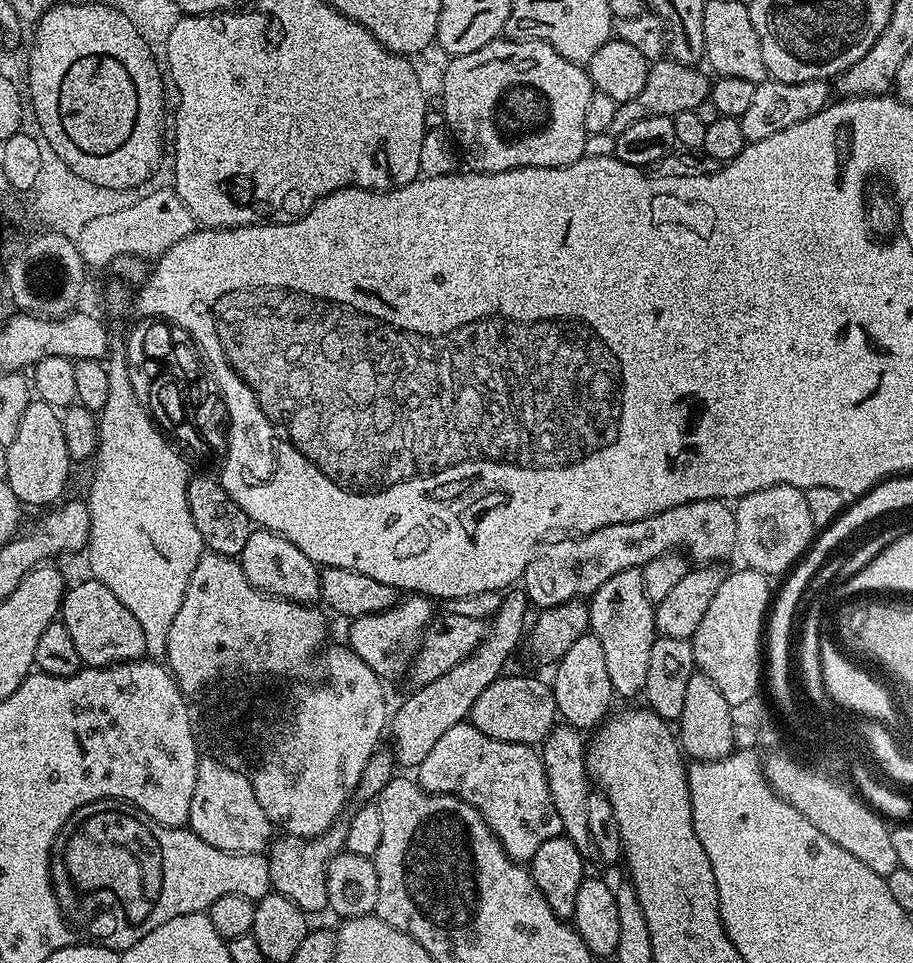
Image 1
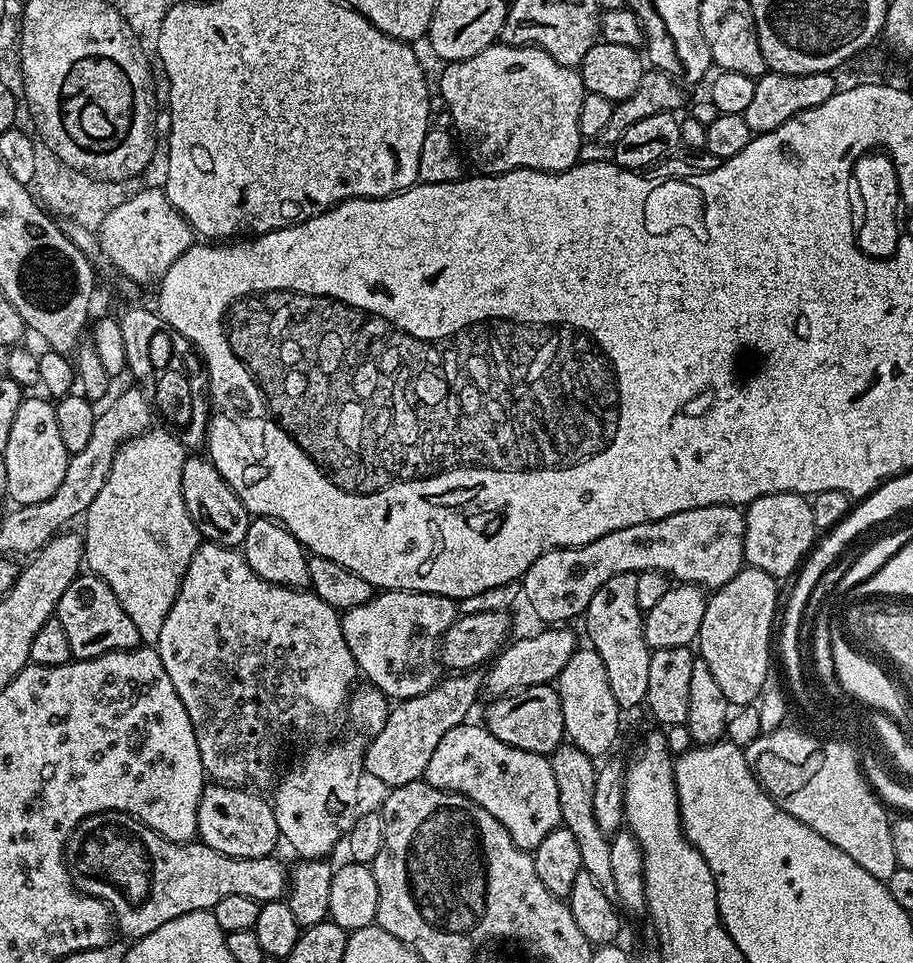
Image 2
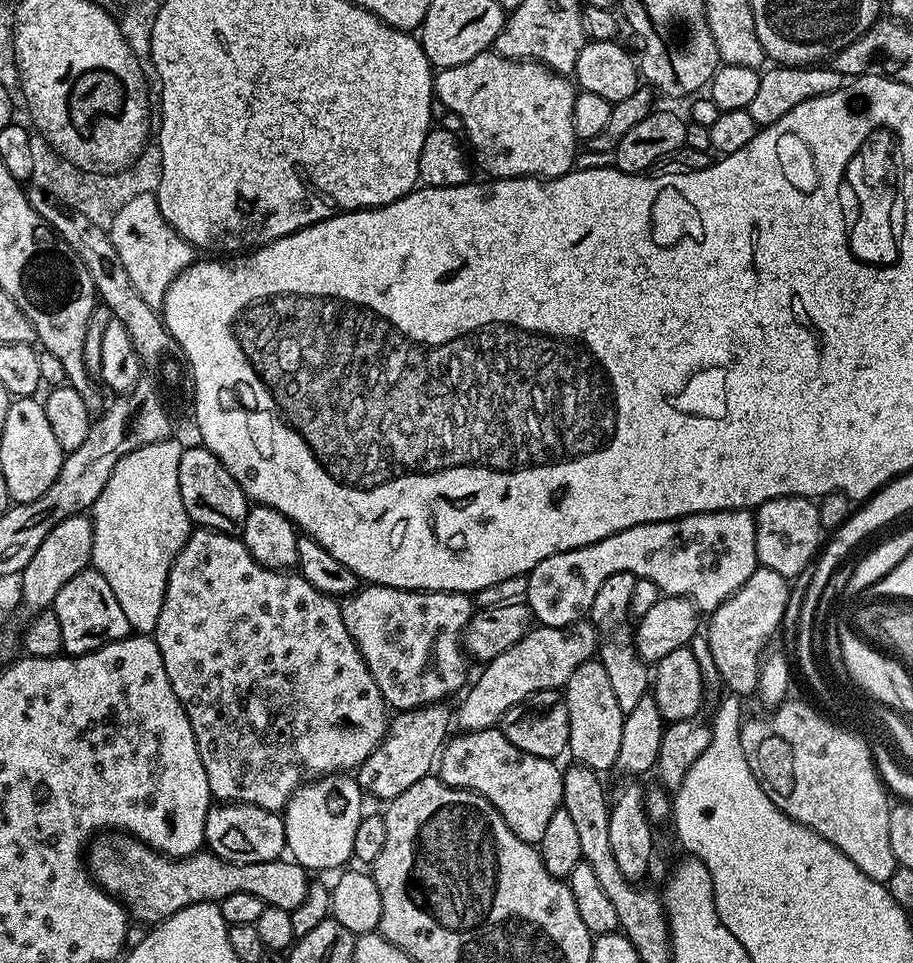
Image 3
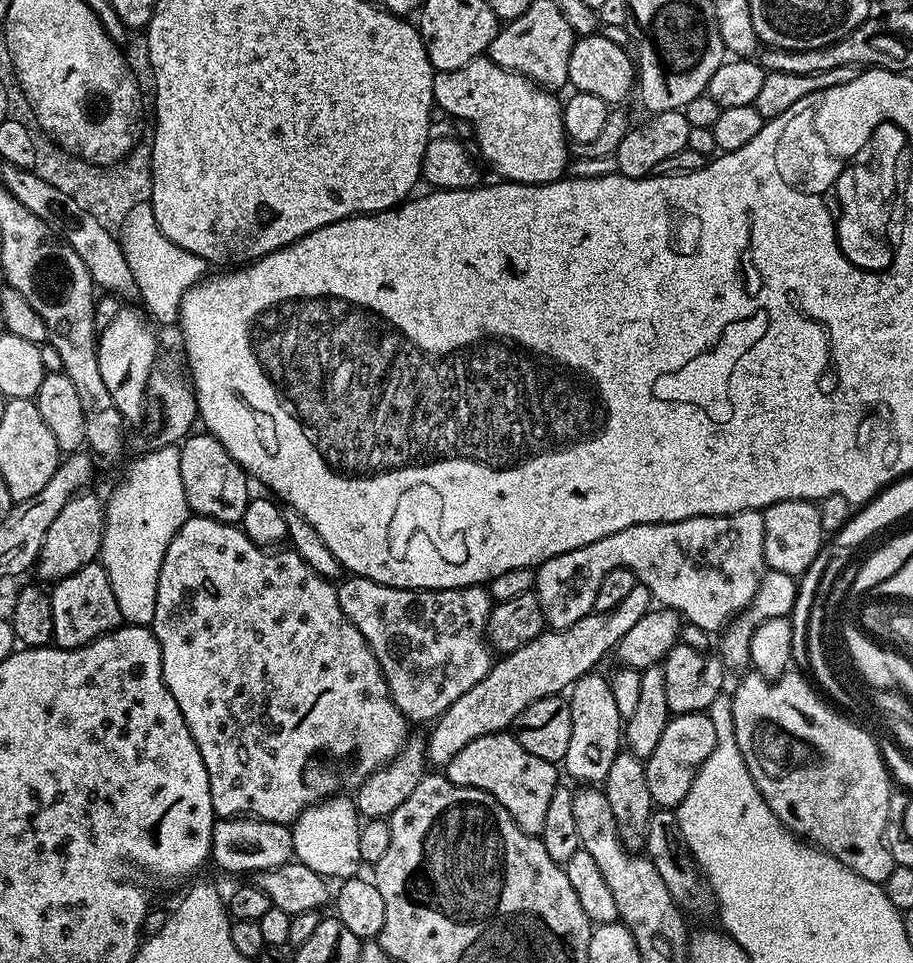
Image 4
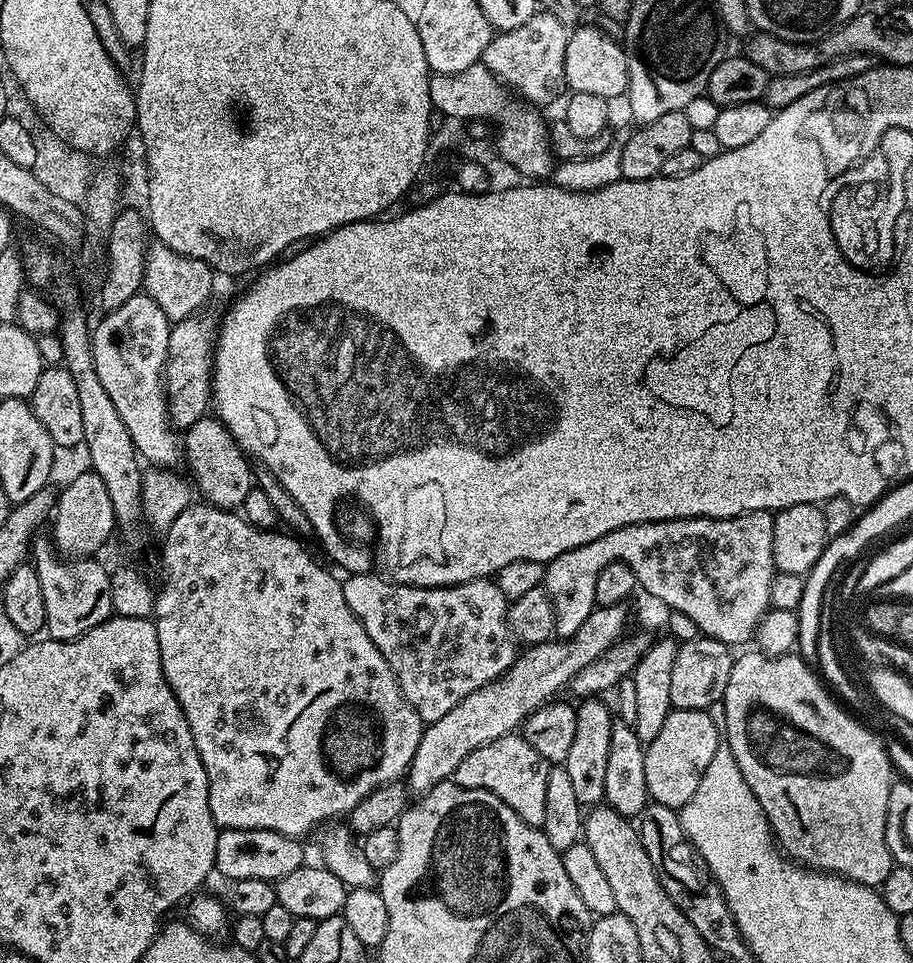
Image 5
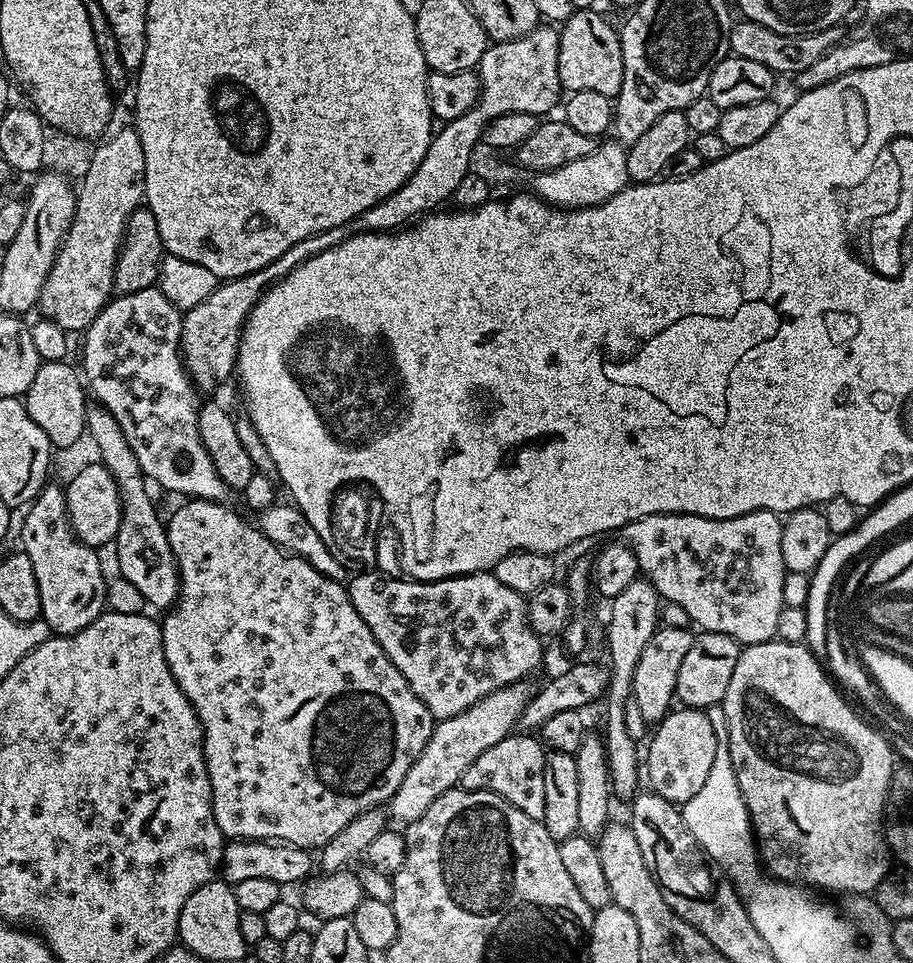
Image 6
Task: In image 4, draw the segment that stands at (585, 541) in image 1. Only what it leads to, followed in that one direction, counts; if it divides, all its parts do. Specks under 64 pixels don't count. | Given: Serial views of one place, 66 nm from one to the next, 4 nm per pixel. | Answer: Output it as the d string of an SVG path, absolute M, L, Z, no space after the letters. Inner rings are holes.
M753 510L751 512L735 512L729 516L695 516L678 522L666 522L665 524L635 524L626 530L618 530L618 534L606 534L606 538L598 538L598 542L590 542L590 546L578 546L578 550L570 550L566 554L558 554L554 558L550 558L545 564L541 564L535 569L536 587L534 589L538 602L542 606L542 614L547 627L552 630L563 630L574 626L574 622L578 622L584 616L589 615L595 609L598 586L602 586L602 578L610 570L618 570L619 568L631 570L636 575L637 581L648 587L653 601L657 605L673 608L680 613L687 623L701 627L709 634L719 633L735 616L739 616L747 608L764 577L766 571L764 563L764 513L760 510Z

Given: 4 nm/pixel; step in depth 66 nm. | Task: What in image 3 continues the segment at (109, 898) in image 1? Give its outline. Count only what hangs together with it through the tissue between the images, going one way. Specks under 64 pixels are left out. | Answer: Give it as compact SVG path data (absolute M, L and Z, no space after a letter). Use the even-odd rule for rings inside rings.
M112 830L107 834L97 835L87 845L86 867L92 879L104 891L124 905L129 917L133 921L141 920L144 926L155 926L160 921L178 914L178 910L203 900L218 902L222 898L226 898L226 894L255 894L257 898L262 898L264 905L269 908L292 912L298 906L302 906L310 883L309 873L301 864L297 864L291 858L281 858L270 862L235 864L229 860L220 860L207 850L195 852L193 856L173 858L164 855L163 852L156 851L155 848L149 848L148 845L137 840L135 836L125 834L120 830Z

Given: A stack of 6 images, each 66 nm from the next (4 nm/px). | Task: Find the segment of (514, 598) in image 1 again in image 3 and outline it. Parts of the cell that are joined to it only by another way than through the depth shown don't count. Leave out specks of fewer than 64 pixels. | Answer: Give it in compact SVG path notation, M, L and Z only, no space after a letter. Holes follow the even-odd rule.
M443 703L427 704L425 708L411 708L405 712L396 712L391 717L388 725L388 735L361 762L358 771L355 773L356 780L359 782L361 789L369 797L377 796L381 802L393 800L398 798L398 794L402 794L402 790L410 790L410 786L414 786L414 782L418 782L430 775L434 765L437 763L440 749L444 747L449 739L450 731L448 732L448 727L451 729L454 724L453 713L451 711L447 712L444 707Z

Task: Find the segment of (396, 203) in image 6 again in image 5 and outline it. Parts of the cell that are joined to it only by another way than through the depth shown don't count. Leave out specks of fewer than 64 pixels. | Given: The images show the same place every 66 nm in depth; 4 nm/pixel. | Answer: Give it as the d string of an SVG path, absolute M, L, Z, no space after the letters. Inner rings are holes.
M538 10L530 22L522 22L522 26L514 30L496 32L486 46L482 63L492 76L521 101L532 106L552 104L556 99L561 99L560 91L566 88L566 42L569 35L569 25L558 22L554 14ZM200 310L195 315L173 323L170 330L164 363L164 390L168 397L168 419L176 430L187 430L210 412L218 320L206 311Z

